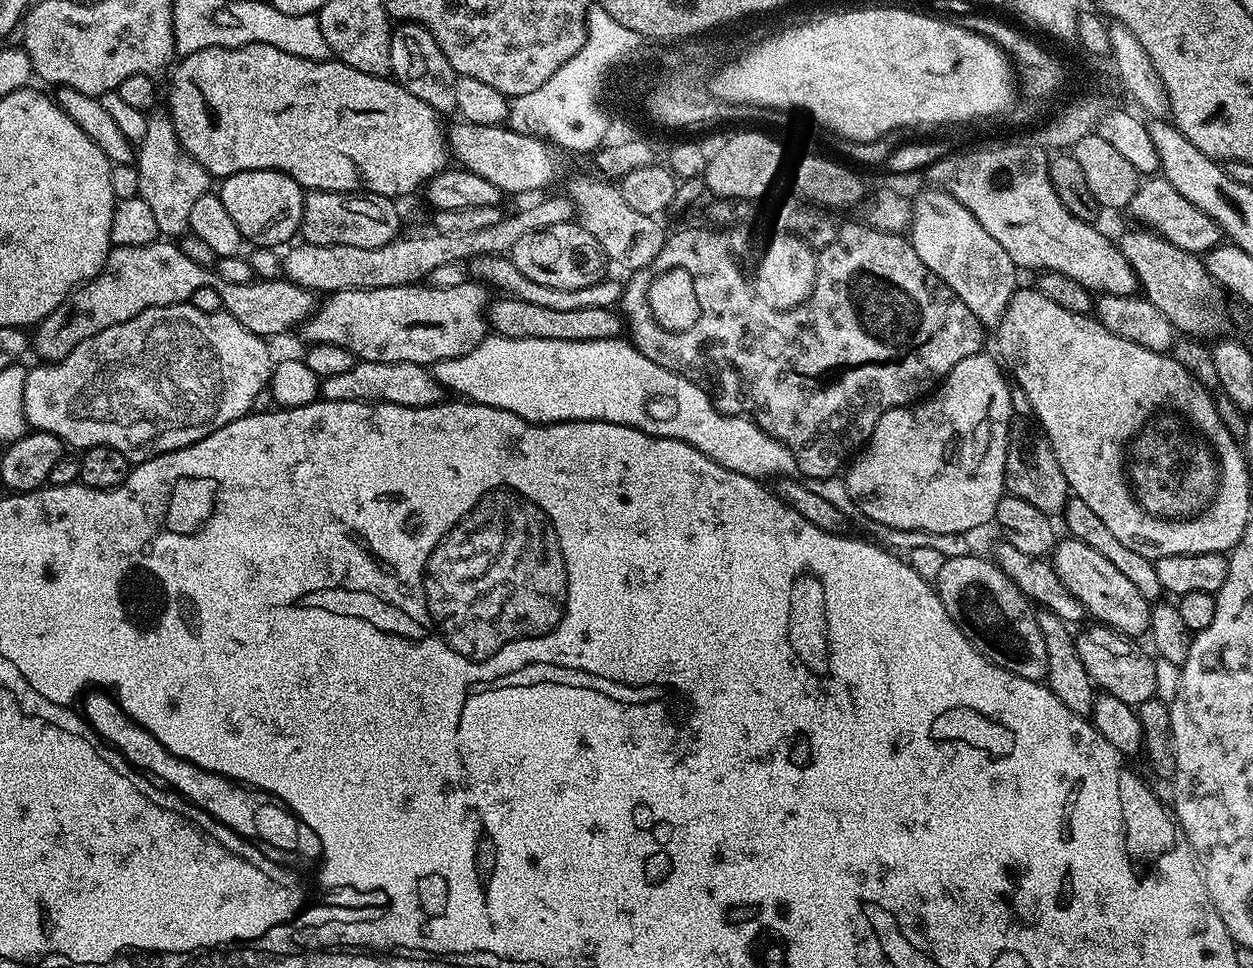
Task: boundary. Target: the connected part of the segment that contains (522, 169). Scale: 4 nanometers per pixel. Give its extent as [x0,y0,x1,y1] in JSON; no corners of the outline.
[446,122,556,193]

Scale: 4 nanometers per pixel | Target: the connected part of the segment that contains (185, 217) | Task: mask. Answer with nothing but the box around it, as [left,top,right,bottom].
[134,110,210,238]

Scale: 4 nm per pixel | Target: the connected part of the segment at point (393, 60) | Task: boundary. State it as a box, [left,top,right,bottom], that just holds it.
[390,22,458,114]

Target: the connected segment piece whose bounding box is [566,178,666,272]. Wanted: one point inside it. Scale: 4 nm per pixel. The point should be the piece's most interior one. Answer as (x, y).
(631, 240)

